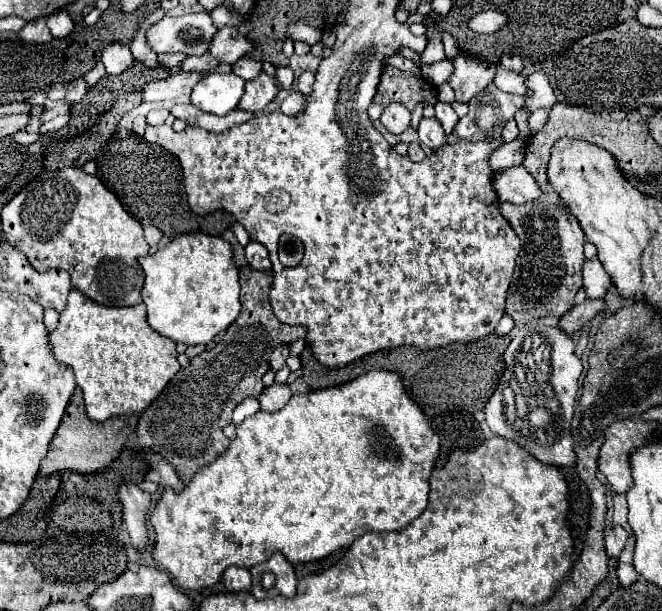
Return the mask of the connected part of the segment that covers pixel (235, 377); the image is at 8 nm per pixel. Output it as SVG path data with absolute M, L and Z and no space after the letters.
M241 267L239 275L243 305L239 319L231 323L227 335L211 351L203 351L185 369L177 371L161 395L145 409L137 425L139 445L167 459L183 483L189 483L201 467L213 463L229 447L223 427L231 423L233 409L245 397L257 397L265 389L261 377L269 369L273 349L279 343L293 343L307 335L305 327L285 325L273 315L269 303L273 271Z

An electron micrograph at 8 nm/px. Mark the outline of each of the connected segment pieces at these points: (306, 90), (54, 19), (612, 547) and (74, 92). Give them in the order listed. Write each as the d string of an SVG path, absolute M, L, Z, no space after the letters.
M305 71L299 79L297 79L297 89L307 97L311 91L313 91L313 81L315 81L315 75L313 73L309 73L309 71Z
M57 11L55 15L49 15L47 25L55 39L65 39L71 33L71 27L67 27L67 11Z
M607 523L607 533L605 533L605 549L609 557L619 557L621 551L627 545L627 531L615 523Z
M79 77L79 79L75 79L75 81L71 81L69 85L67 85L67 95L65 95L65 103L67 105L77 105L77 103L81 103L83 99L85 99L85 95L87 95L87 91L89 91L91 87L89 87L89 83L83 79L83 77Z

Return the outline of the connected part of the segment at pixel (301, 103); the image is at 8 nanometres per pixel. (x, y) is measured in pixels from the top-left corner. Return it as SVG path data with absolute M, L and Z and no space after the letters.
M291 91L291 95L281 105L281 111L285 115L291 115L291 117L299 115L303 109L305 109L305 99L303 99L303 95L299 91Z

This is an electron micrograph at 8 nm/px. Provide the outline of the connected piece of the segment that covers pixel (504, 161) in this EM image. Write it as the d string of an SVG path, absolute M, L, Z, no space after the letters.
M515 139L515 141L505 143L499 149L495 149L495 153L491 155L489 163L491 163L491 169L493 171L501 171L505 167L521 165L523 155L525 155L525 143L519 141L519 139Z

